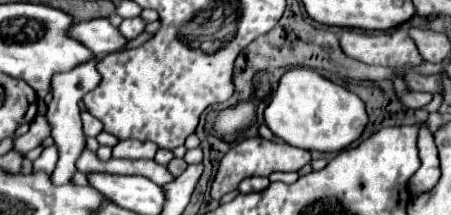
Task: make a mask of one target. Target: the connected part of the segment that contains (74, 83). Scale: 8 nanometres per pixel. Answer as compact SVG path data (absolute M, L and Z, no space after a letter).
M97 55L95 61L89 61L89 63L83 63L79 67L75 67L73 71L67 71L67 73L57 73L51 81L51 87L53 87L53 101L49 103L49 111L47 111L47 121L51 125L51 137L57 145L57 151L59 151L59 161L57 161L57 167L55 171L51 173L51 181L55 185L69 185L73 183L73 175L77 173L77 159L81 157L87 141L85 141L85 133L83 133L83 125L81 125L81 117L79 117L79 99L83 99L85 93L89 93L91 89L95 89L99 85L99 73L95 69L95 63L101 59L103 55Z

